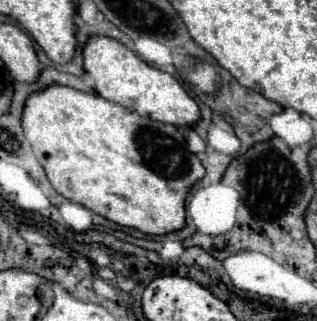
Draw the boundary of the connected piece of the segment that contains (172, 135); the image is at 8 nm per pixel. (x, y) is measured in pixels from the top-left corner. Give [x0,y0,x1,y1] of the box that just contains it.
[23,85,205,235]

